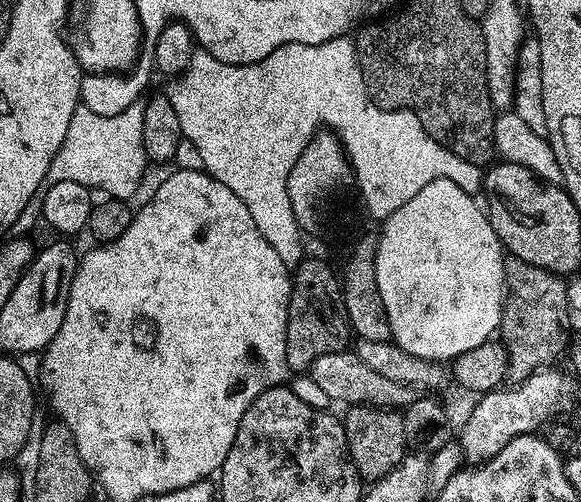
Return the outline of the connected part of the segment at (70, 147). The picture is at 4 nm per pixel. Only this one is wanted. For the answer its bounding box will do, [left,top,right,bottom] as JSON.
[44,104,147,201]

